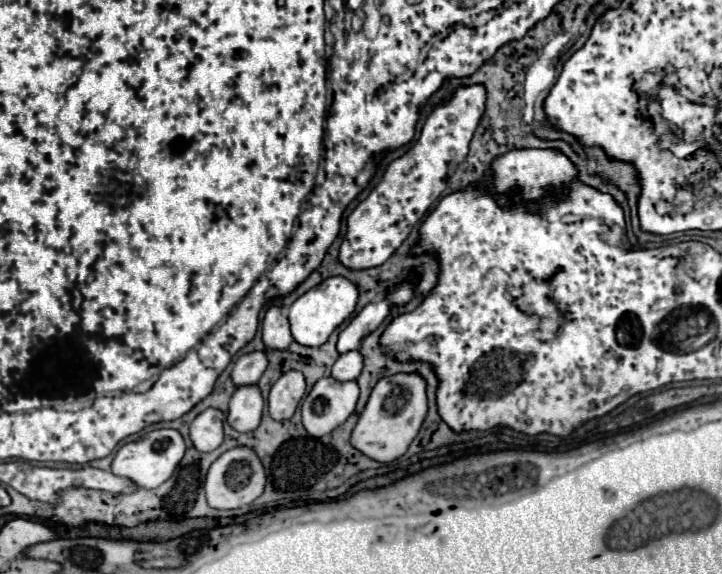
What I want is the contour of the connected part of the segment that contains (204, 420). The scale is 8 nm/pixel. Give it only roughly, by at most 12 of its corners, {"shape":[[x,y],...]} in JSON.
{"shape":[[202,411],[190,423],[198,451],[214,451],[222,439],[224,415]]}

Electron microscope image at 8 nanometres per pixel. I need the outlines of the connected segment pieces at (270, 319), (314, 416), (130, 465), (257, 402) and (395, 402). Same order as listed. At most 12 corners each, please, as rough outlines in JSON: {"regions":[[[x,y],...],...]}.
{"regions":[[[270,307],[262,321],[266,349],[292,343],[288,319]],[[320,379],[302,399],[312,437],[340,427],[352,413],[356,381]],[[156,429],[126,443],[112,473],[144,489],[172,477],[186,445]],[[256,385],[238,387],[228,425],[240,433],[260,425],[264,399]],[[376,383],[350,443],[374,461],[402,457],[426,417],[426,383]]]}

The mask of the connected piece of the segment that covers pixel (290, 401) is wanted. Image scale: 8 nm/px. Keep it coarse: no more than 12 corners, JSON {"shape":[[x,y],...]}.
{"shape":[[300,371],[284,373],[268,395],[276,421],[294,415],[306,393]]}

